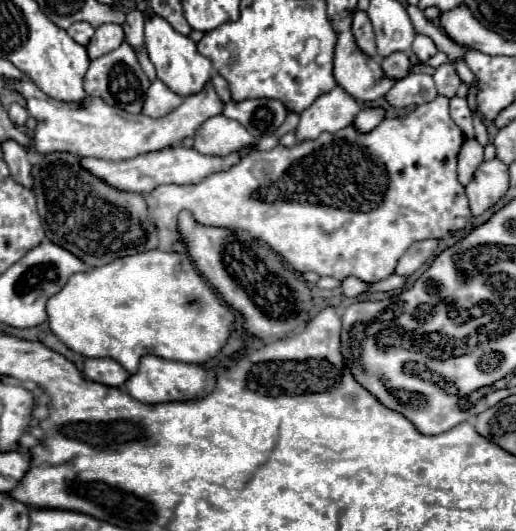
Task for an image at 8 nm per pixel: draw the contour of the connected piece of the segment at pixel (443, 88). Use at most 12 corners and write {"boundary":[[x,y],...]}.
{"boundary":[[453,64],[439,66],[433,80],[441,96],[453,98],[461,84]]}

